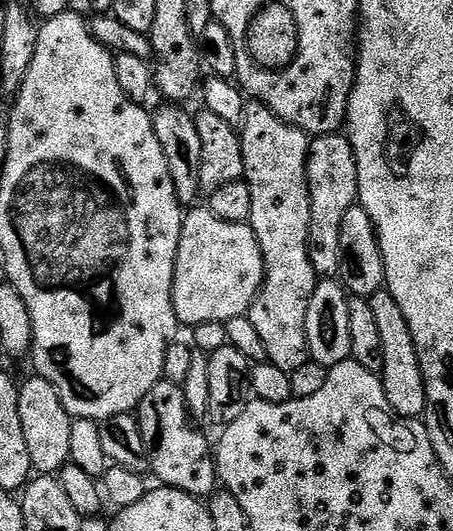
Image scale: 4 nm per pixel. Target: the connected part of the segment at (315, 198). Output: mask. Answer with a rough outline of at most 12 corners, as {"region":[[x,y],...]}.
{"region":[[346,134],[311,139],[309,261],[345,266],[341,220],[359,197]]}

